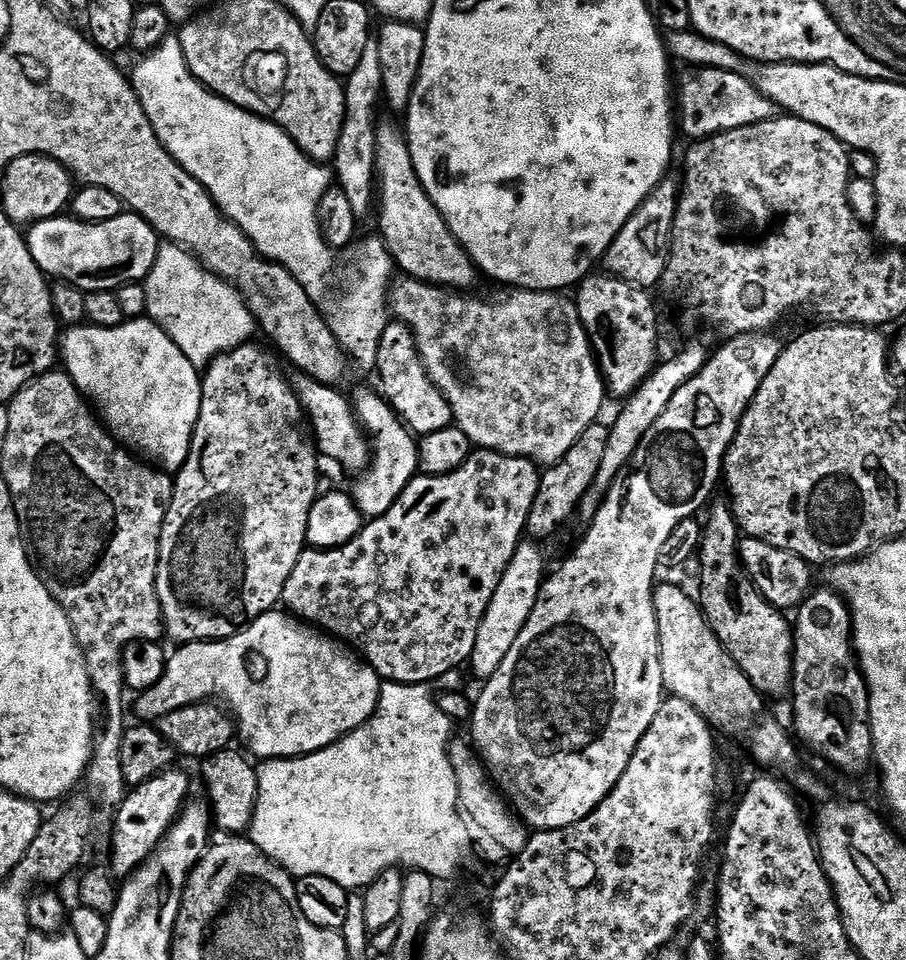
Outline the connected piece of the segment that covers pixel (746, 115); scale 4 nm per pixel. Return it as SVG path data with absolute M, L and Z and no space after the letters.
M700 68L688 72L678 78L676 114L679 131L690 137L690 140L708 139L718 133L754 125L759 121L773 120L778 114L776 104L757 91L755 85L737 71Z

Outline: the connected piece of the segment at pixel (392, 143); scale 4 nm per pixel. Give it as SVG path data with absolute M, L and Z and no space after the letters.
M381 127L376 133L376 174L378 177L379 239L383 240L393 265L405 277L424 280L441 288L468 290L478 277L478 269L468 257L464 245L446 226L442 214L420 185L420 179L408 153L403 131Z

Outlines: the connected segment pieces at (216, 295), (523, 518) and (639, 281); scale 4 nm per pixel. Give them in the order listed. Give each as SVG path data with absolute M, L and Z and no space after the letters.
M161 243L144 289L148 295L147 315L194 365L207 365L221 352L231 352L251 341L252 331L257 331L252 311L235 287L208 271L192 253L176 244Z
M487 450L473 451L468 460L458 470L445 476L413 476L402 490L400 497L392 503L388 512L369 519L360 533L348 544L341 548L321 550L309 547L298 558L294 570L290 570L290 578L286 578L284 587L283 607L291 615L331 634L337 641L351 646L377 674L381 681L393 684L428 684L439 676L455 670L459 664L466 665L473 659L475 638L478 637L478 628L482 625L483 615L487 606L498 589L499 580L502 578L507 566L514 558L516 547L522 542L531 513L532 504L540 488L541 469L527 460L525 456L503 456L501 452Z
M665 178L634 210L632 217L622 226L614 242L606 250L602 268L607 275L617 276L622 282L630 282L635 288L652 290L656 283L661 283L664 271L668 267L668 245L672 223L676 217L676 201L680 199L682 187L679 179Z

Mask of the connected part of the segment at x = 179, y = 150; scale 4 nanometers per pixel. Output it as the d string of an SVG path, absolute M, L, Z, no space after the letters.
M169 34L157 48L130 72L132 88L150 118L162 146L212 196L220 211L248 235L257 253L273 264L281 264L317 302L328 292L328 275L332 272L333 249L322 238L318 222L318 206L322 194L333 183L334 176L323 163L310 159L286 133L252 112L234 106L221 96L215 96L199 84L188 69L182 46Z

